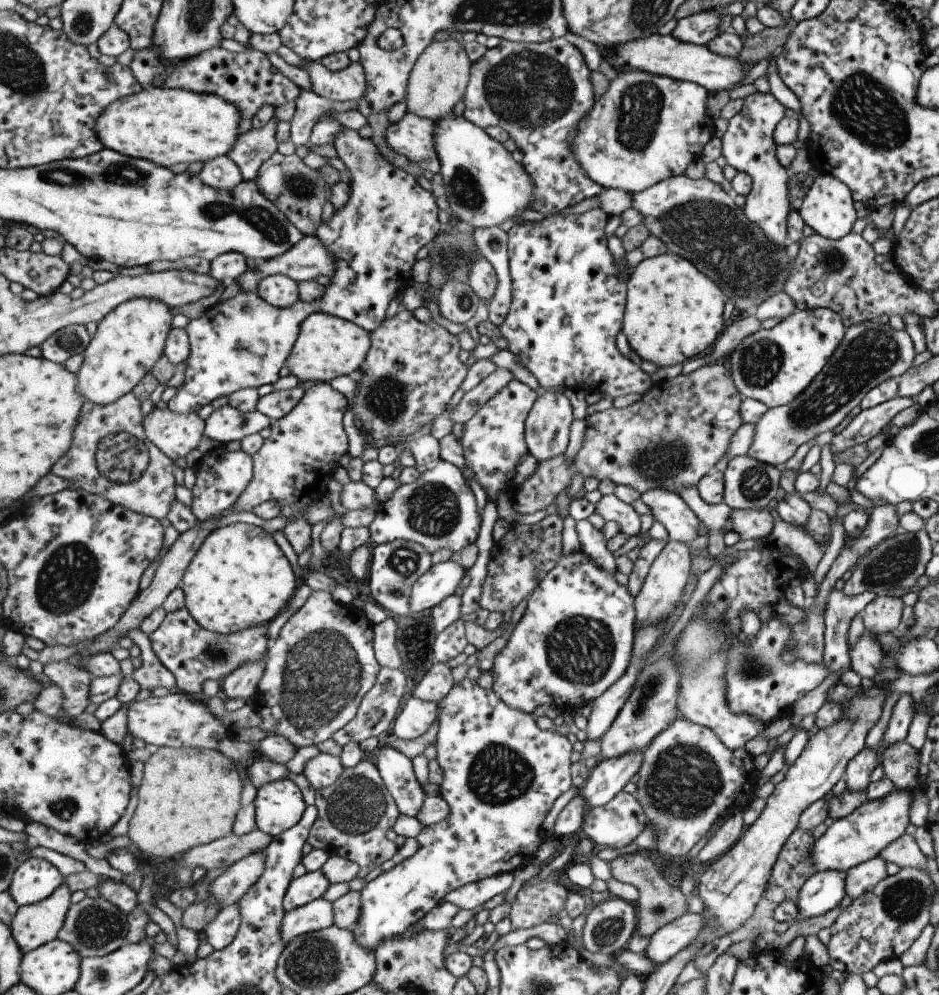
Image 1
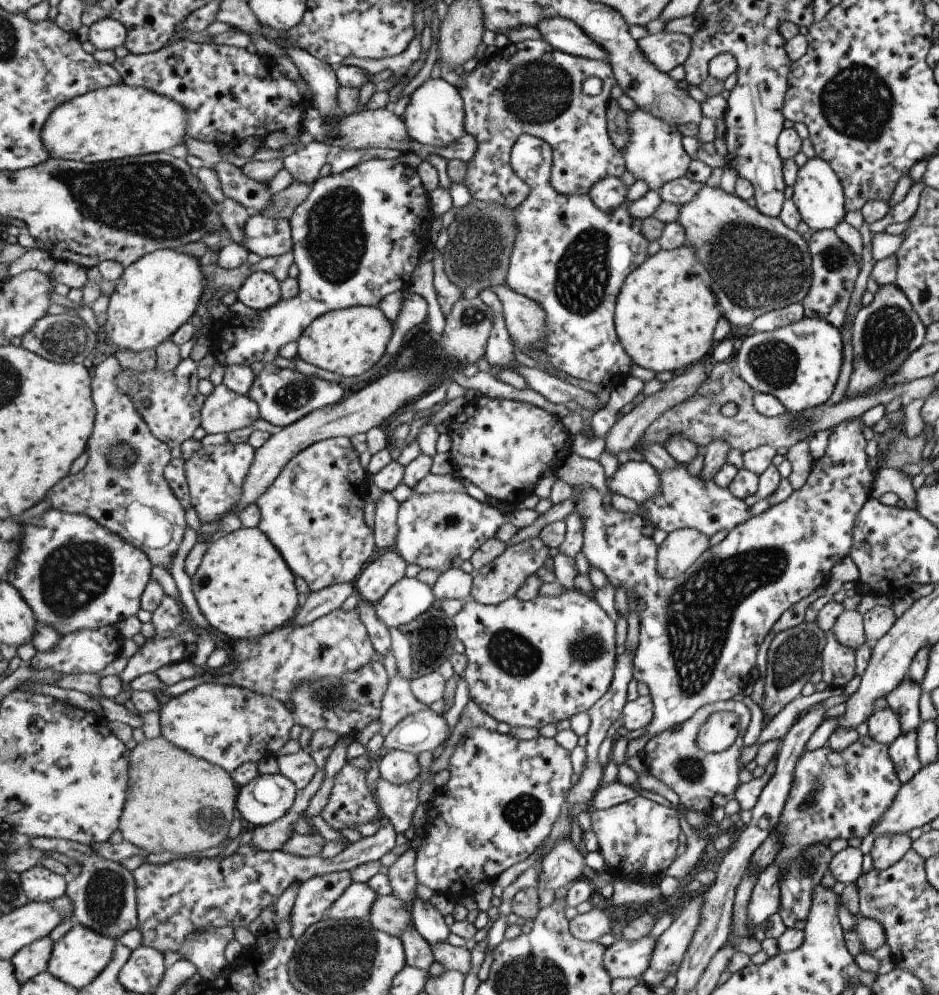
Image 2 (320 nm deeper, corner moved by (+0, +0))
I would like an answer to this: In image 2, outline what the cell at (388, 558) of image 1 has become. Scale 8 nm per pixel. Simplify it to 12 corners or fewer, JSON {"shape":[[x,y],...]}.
{"shape":[[397,551],[369,563],[355,582],[359,597],[378,603],[406,578]]}

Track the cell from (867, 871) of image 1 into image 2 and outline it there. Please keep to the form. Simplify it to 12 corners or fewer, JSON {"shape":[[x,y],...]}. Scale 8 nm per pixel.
{"shape":[[908,834],[877,836],[872,868],[892,866],[910,850]]}

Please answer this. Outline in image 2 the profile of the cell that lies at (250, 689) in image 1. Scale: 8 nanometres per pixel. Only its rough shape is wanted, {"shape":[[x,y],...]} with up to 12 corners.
{"shape":[[354,583],[311,592],[292,625],[307,624],[339,610]]}

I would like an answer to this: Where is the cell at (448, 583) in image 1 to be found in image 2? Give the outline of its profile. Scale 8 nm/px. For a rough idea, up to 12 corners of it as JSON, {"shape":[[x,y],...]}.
{"shape":[[405,578],[374,604],[388,628],[419,619],[438,604],[433,586]]}

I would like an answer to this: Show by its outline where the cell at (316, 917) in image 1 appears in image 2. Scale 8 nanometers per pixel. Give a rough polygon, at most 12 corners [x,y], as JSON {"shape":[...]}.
{"shape":[[353,883],[329,916],[368,920],[377,895],[369,883]]}

